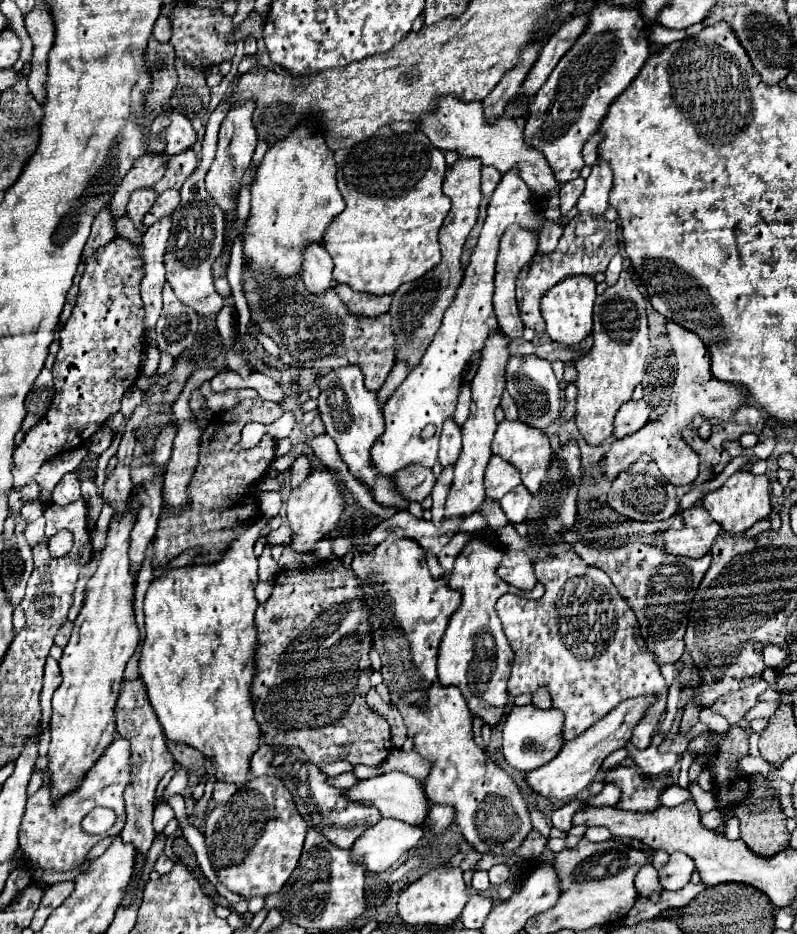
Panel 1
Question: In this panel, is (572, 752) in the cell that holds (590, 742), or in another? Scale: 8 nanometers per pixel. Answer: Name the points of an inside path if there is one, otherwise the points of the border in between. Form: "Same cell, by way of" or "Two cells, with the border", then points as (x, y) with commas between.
Same cell, by way of (580, 744)

